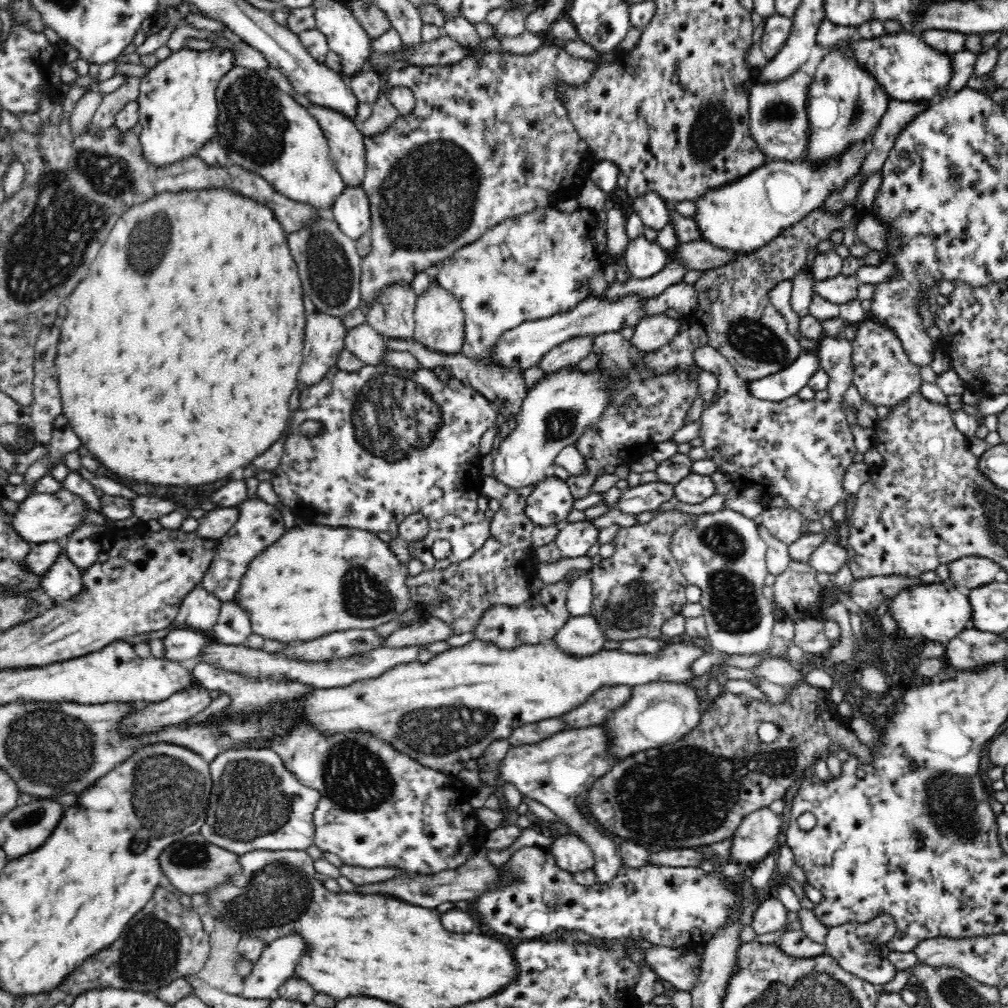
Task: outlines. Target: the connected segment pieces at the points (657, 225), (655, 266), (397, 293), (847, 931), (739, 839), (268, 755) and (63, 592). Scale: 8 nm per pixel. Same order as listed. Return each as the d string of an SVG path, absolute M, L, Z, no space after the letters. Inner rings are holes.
M656 193L636 197L632 200L632 206L646 228L652 228L658 233L669 223L670 203Z
M642 236L628 241L622 258L630 276L645 279L664 268L667 251Z
M394 281L387 284L364 310L366 323L386 337L413 338L416 299L412 283Z
M884 914L866 924L844 924L829 928L823 945L825 952L838 960L844 970L878 988L883 988L884 984L894 980L897 973L896 967L888 959L890 950L887 947L887 942L894 936L895 930L894 919Z
M761 809L743 818L736 827L728 850L729 861L755 864L772 852L780 834L780 816Z
M237 747L222 752L209 763L213 786L209 797L206 822L200 834L212 844L241 855L250 851L306 851L314 844L315 824L313 813L317 810L320 793L304 786L282 762L274 749L266 747Z
M66 551L45 573L40 587L52 601L52 607L60 607L83 592L81 570L66 557Z

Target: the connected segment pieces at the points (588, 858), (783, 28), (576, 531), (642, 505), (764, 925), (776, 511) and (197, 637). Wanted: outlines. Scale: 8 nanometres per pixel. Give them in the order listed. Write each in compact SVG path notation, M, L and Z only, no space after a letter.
M561 834L549 845L556 864L569 873L593 868L593 852L578 835Z
M770 13L765 17L762 28L761 50L769 60L777 56L786 44L791 27L791 18L778 13Z
M585 521L564 526L555 542L563 559L568 559L587 555L587 551L598 538L598 529Z
M649 482L631 487L621 494L619 504L628 514L640 514L657 510L664 502L676 498L674 484L670 482Z
M770 894L754 912L752 927L759 935L778 932L787 928L792 916L780 899Z
M768 507L753 520L786 545L796 542L802 536L804 519L797 510L788 507Z
M172 628L162 640L162 659L176 663L190 658L197 658L200 655L202 646L208 640L208 633L190 629Z

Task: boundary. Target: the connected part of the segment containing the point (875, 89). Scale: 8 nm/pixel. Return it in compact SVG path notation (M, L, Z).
M834 45L818 66L808 92L810 150L804 154L804 159L810 163L821 163L837 157L857 140L870 136L879 126L889 104L889 96L874 81L874 77L854 63L844 45Z

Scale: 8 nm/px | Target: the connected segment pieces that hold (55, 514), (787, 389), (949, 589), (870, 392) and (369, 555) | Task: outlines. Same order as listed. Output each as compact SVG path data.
M64 488L54 494L30 494L18 503L17 510L11 515L12 529L31 545L62 542L78 528L86 507L89 506L80 497Z
M819 348L802 349L797 359L784 370L756 381L748 381L748 389L756 398L778 402L796 396L821 368Z
M948 580L902 588L896 596L896 602L890 606L888 612L895 614L899 622L898 631L902 631L902 635L923 636L930 641L939 642L945 649L948 642L960 634L964 628L973 626L970 598L966 591L956 588Z
M877 320L860 321L851 344L852 386L856 387L864 402L872 406L894 408L921 392L919 367L907 356L899 338L890 328Z
M304 523L287 529L274 544L254 556L240 577L233 602L245 608L251 632L263 640L281 643L312 642L332 632L366 630L386 624L411 607L405 578L408 566L402 566L375 534L345 527Z

